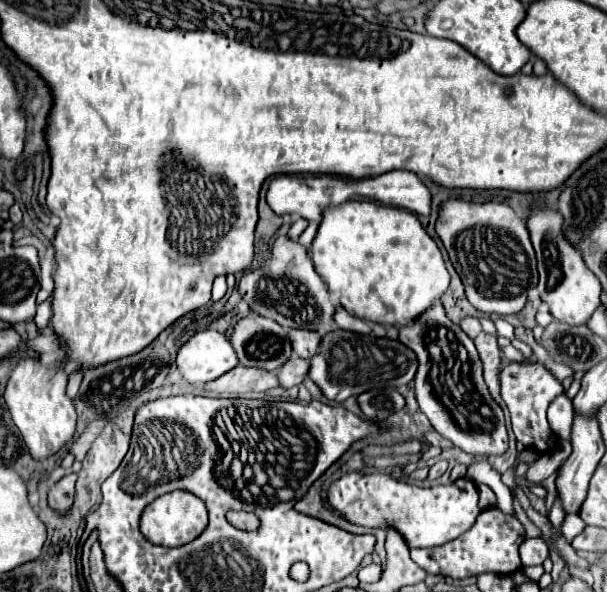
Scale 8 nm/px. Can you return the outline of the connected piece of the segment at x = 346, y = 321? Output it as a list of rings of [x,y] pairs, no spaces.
[[[340,305],[336,307],[334,321],[336,321],[336,325],[338,325],[340,329],[344,329],[344,331],[352,331],[352,333],[372,333],[372,329],[370,329],[370,325],[368,325],[366,321],[358,319],[358,317],[354,317],[354,315],[350,315],[350,313],[348,313],[346,309],[342,309]]]

